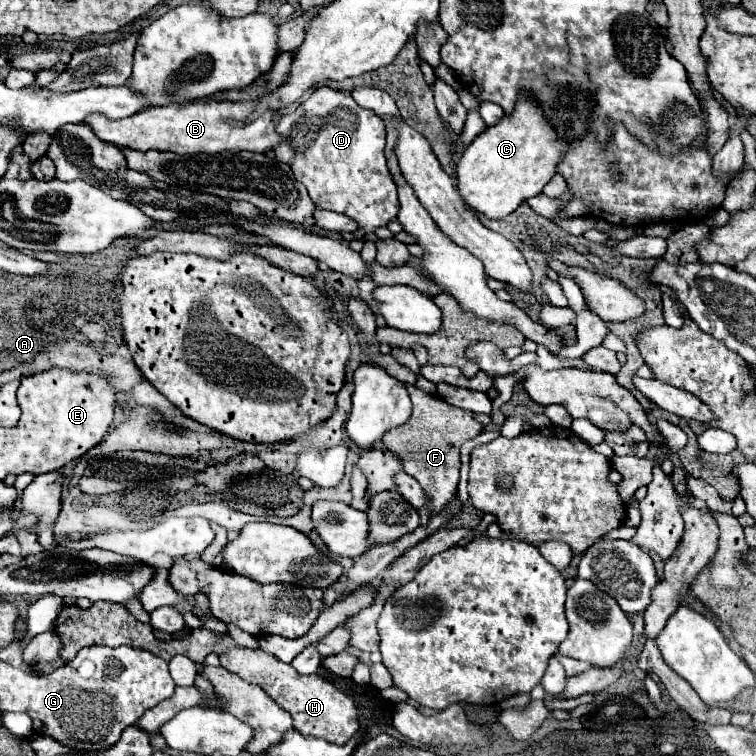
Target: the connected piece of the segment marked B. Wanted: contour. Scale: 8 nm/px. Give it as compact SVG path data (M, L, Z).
M191 102L191 104L167 104L167 106L151 106L129 118L111 120L103 114L89 114L83 124L87 124L93 134L109 144L119 148L133 148L139 152L159 150L159 152L175 152L175 154L215 154L225 150L249 150L249 152L267 152L279 144L279 134L273 126L273 112L267 110L263 116L245 126L233 126L225 122L225 118L243 120L255 110L255 102Z

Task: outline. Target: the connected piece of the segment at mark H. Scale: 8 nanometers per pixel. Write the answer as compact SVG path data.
M231 648L223 652L221 666L229 672L241 676L243 680L261 686L283 710L287 710L293 718L295 730L299 730L305 736L319 736L333 744L345 744L351 736L359 730L357 720L357 708L347 694L337 690L331 682L321 678L319 674L301 676L295 672L291 664L283 664L275 660L275 656L263 652L263 650L249 650L249 648Z

